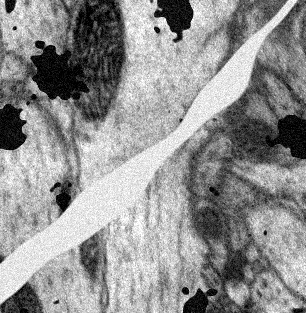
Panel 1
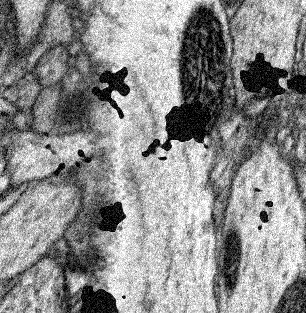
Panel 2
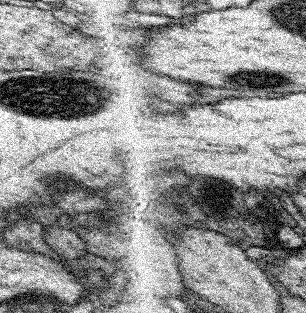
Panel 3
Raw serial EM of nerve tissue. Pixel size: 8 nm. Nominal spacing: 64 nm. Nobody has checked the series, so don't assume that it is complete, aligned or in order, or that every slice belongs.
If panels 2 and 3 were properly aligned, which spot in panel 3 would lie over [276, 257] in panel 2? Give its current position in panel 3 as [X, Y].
[242, 39]

